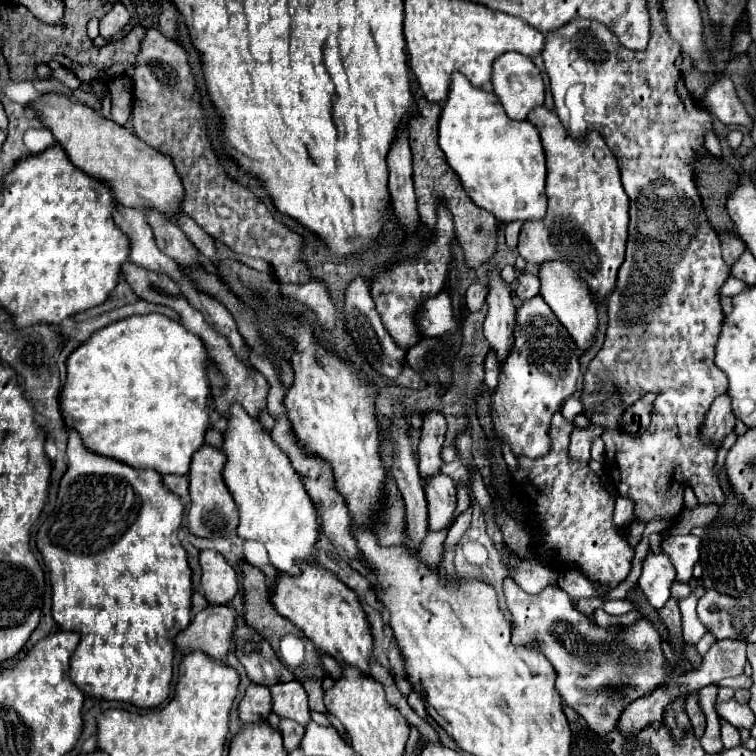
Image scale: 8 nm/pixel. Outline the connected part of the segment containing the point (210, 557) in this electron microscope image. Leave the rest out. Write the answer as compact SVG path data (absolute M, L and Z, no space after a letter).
M203 550L201 556L201 586L209 604L227 604L237 594L237 572L217 550Z

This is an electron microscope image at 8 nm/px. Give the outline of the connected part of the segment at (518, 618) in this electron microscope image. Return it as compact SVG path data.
M507 577L503 583L503 590L507 610L509 610L511 622L513 622L513 632L511 632L513 644L523 644L523 646L539 644L539 650L545 654L545 658L551 662L551 666L557 672L557 690L559 690L563 702L567 706L575 708L585 718L589 728L593 732L597 732L601 738L605 738L615 728L617 718L621 716L621 712L625 708L623 700L615 700L605 692L609 686L615 686L615 684L627 686L629 700L635 700L639 696L651 694L655 690L655 686L659 686L663 682L665 656L661 650L661 634L653 628L653 624L647 618L639 620L637 624L627 626L619 632L607 632L607 630L591 626L589 620L585 616L581 616L579 610L575 610L569 594L565 590L561 590L559 586L545 588L539 594L527 594L527 592L519 590L519 586L513 582L511 577Z

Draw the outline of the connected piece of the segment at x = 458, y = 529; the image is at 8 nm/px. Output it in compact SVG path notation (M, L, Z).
M469 504L469 508L457 516L457 520L451 524L449 532L447 532L447 538L445 538L445 544L443 544L443 550L447 552L449 546L457 546L463 538L463 532L469 528L471 524L471 514L473 514L473 504Z

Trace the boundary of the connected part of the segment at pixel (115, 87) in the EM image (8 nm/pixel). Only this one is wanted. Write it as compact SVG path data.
M115 78L109 84L109 90L113 94L113 110L111 110L111 120L117 124L125 124L127 118L131 116L131 106L133 106L133 96L125 88L125 78Z

